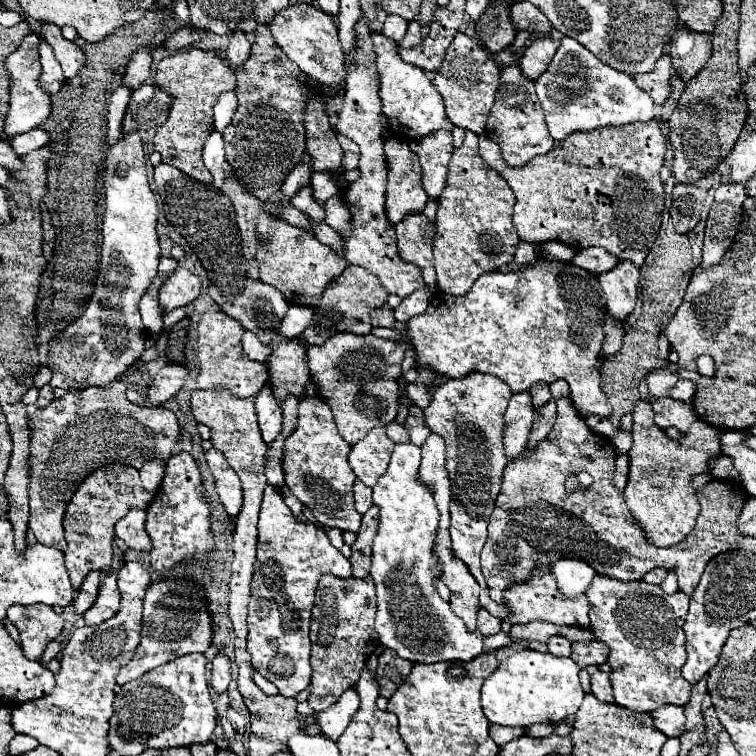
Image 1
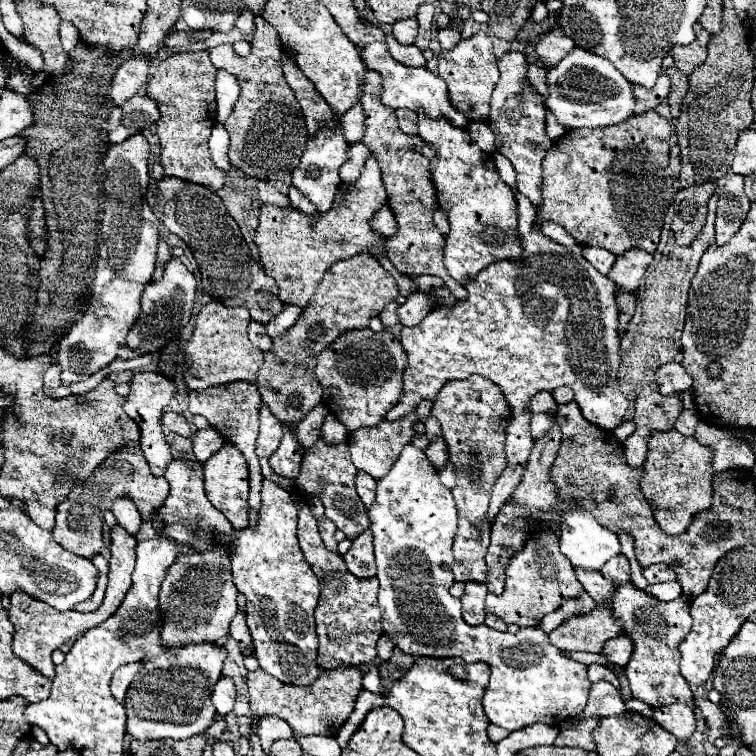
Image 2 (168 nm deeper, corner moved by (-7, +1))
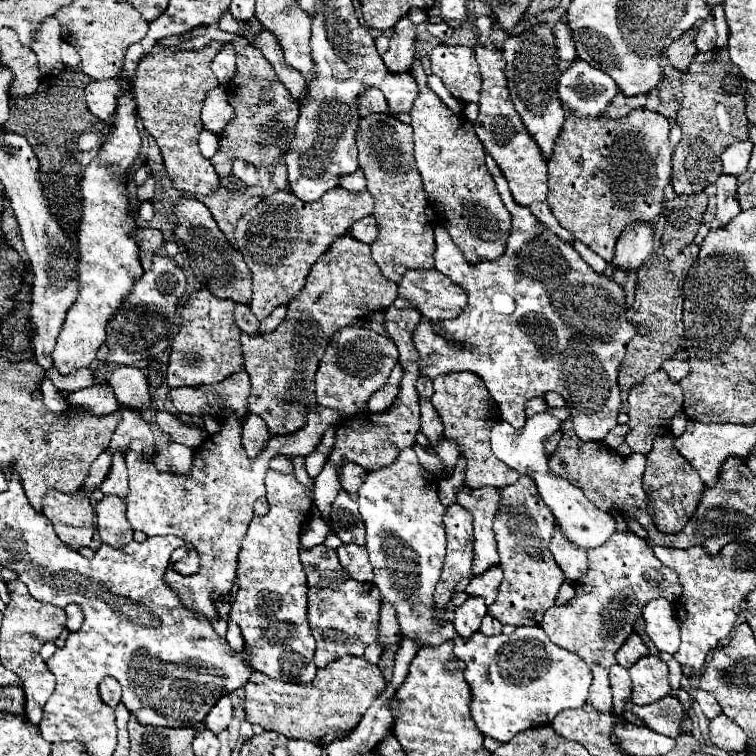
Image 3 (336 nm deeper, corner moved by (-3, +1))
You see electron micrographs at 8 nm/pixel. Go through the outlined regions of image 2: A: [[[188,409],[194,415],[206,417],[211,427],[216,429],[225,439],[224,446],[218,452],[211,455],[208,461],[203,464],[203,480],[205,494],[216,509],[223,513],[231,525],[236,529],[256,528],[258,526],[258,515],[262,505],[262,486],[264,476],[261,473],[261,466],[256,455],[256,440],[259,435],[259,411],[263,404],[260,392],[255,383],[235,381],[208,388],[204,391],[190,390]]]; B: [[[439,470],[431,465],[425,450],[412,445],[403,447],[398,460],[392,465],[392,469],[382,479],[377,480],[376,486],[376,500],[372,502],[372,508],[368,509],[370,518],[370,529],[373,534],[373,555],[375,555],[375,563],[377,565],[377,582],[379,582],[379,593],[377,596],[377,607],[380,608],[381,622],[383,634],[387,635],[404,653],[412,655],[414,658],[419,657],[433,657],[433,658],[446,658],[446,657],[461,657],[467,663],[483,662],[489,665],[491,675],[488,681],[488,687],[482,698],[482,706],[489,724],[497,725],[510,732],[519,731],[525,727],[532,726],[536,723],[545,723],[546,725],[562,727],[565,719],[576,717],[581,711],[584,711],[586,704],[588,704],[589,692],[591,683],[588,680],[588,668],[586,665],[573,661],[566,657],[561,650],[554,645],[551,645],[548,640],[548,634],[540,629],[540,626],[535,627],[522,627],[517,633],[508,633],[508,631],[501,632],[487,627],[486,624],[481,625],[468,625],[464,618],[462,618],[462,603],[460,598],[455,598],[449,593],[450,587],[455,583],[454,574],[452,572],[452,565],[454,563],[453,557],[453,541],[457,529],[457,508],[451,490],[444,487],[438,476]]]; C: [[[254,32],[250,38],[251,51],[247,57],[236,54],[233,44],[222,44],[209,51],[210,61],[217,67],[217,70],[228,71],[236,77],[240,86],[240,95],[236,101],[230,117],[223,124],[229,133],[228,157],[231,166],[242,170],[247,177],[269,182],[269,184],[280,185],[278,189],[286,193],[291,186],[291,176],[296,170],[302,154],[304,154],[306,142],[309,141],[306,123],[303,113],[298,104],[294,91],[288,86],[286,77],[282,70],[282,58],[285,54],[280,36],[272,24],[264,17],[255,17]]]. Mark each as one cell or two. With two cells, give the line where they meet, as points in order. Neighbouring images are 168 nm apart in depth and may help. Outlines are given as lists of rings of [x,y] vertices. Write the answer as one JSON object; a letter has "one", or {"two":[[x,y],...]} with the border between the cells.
{"A":{"two":[[225,442],[229,442],[243,456],[246,463],[248,472],[248,526]]},"B":"one","C":"one"}

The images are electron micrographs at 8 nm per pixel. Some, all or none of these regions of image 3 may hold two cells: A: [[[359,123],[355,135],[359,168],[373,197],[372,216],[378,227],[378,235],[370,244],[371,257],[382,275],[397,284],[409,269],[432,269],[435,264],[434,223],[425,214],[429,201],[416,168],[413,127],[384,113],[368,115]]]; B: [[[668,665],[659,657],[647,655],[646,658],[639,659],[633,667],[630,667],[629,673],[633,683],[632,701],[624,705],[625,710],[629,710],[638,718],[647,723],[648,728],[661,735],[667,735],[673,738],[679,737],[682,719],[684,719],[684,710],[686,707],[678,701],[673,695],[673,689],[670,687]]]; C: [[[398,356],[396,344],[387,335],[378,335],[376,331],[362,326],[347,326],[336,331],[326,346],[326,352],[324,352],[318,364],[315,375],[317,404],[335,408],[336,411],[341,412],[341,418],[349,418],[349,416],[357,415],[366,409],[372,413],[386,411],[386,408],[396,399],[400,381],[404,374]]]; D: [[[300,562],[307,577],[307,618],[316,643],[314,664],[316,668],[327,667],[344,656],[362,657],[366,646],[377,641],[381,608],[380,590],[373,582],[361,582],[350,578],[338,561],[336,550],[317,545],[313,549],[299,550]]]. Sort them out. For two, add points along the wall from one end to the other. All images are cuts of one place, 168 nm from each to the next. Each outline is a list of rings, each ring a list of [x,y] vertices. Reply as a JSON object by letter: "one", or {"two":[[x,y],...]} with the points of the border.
{"A":"one","B":{"two":[[672,694],[670,693],[646,705],[637,705],[630,702]]},"C":{"two":[[398,364],[391,369],[385,383],[368,399],[366,408]]},"D":"one"}

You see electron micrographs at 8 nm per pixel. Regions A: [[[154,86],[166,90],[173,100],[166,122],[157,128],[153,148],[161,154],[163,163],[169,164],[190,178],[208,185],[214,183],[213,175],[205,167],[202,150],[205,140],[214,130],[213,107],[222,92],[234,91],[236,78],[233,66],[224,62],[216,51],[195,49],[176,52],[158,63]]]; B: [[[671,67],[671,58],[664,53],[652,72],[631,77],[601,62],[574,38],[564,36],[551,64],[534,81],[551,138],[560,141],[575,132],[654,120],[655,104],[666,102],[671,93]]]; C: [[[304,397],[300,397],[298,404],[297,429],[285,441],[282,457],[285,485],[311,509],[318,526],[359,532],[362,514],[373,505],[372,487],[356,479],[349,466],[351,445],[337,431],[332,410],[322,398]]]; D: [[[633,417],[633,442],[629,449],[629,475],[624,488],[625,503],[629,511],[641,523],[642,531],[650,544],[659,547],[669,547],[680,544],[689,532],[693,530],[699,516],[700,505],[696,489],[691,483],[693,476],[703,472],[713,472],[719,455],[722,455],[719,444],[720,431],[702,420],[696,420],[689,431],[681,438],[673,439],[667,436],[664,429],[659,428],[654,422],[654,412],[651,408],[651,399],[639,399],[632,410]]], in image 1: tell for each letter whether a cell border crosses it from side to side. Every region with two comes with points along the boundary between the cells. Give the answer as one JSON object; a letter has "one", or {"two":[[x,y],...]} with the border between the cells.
{"A":"one","B":{"two":[[633,77],[632,79],[650,97],[654,104]]},"C":{"two":[[356,479],[351,489],[354,507],[361,514]]},"D":"one"}

